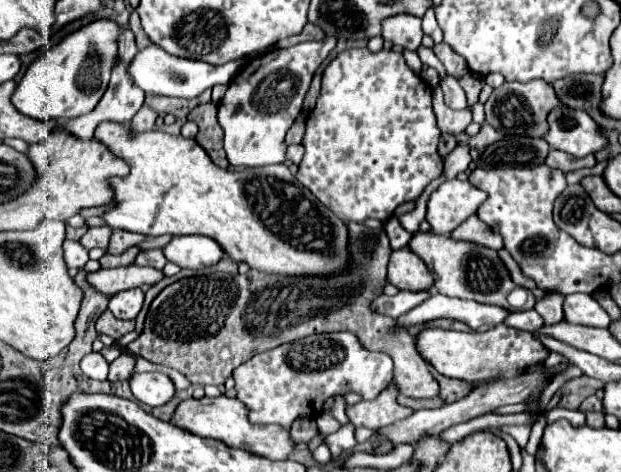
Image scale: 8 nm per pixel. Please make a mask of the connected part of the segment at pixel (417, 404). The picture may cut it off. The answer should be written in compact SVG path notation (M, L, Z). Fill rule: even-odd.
M400 394L398 396L398 402L401 403L403 406L407 406L410 408L413 408L414 411L428 408L439 408L439 406L443 406L445 402L441 400L441 398L432 398L432 399L412 399L406 396L403 396L403 394ZM400 399L402 402L400 402Z

